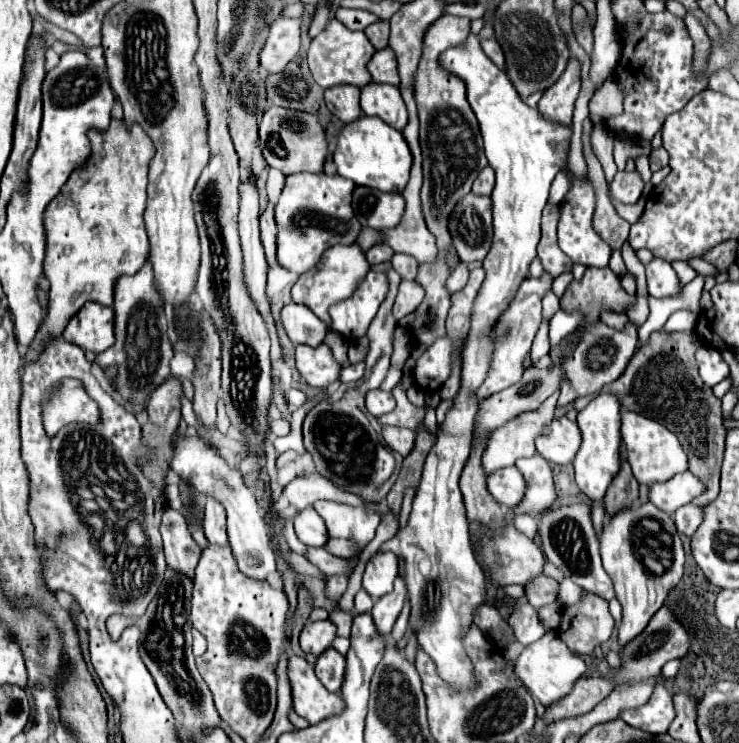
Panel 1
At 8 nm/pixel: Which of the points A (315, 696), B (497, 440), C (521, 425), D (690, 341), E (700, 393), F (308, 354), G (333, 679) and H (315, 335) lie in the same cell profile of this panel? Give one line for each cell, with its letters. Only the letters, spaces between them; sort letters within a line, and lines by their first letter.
A
B C
D E
F
G
H

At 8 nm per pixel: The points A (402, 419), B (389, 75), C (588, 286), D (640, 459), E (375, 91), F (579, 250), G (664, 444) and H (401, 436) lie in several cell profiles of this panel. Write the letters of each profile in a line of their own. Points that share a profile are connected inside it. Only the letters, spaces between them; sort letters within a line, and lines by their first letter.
A
B
C
D G
E
F
H

